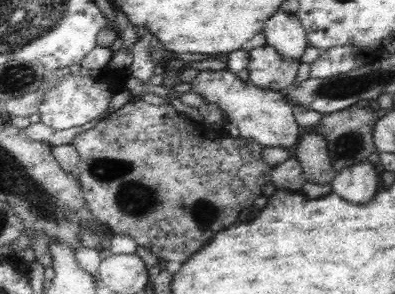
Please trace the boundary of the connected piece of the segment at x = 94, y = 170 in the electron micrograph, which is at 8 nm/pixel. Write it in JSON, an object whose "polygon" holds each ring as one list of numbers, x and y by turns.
{"polygon":[[129,100,125,105,101,119,93,128,77,136,73,143,79,153,79,181,81,181,83,199,95,216,95,219,101,220,106,224,112,234,121,234,121,236,131,236,139,246,149,248,159,260,167,262,185,262,187,258,195,255,201,248,209,244,209,240,217,234,226,230,235,223,239,223,239,214,243,208,254,206,253,201,261,195,261,188,271,180,271,170,273,166,263,160,263,148,253,142,243,138,232,138,223,131,215,131,204,125,191,124,185,121,182,115,172,107,171,104,151,104,145,101]]}

